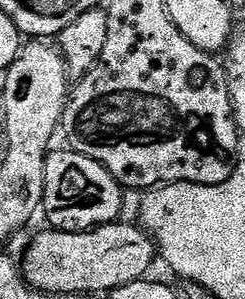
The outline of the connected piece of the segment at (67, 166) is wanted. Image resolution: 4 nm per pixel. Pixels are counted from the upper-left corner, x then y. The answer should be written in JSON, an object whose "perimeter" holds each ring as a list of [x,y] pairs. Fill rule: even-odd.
{"perimeter":[[[73,151],[65,152],[51,152],[47,159],[41,208],[47,210],[49,228],[60,233],[87,233],[101,225],[115,224],[122,216],[123,186],[106,168],[96,163],[96,159]]]}

